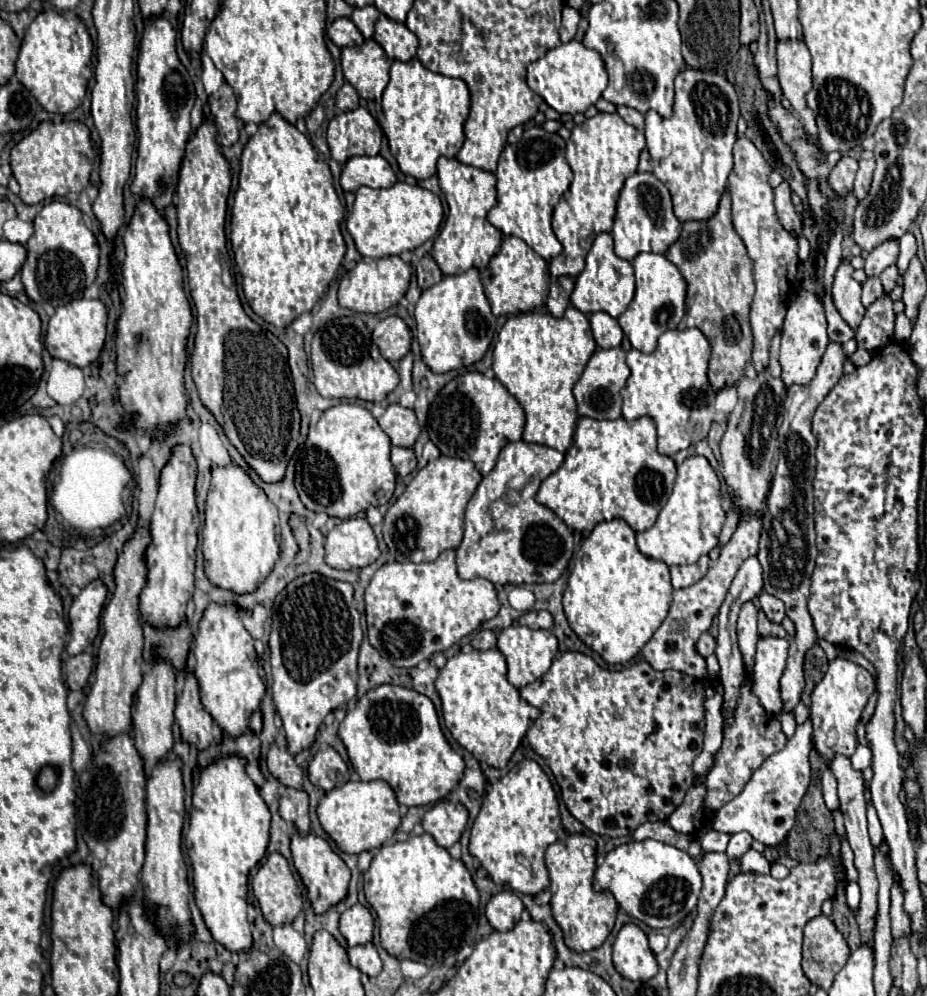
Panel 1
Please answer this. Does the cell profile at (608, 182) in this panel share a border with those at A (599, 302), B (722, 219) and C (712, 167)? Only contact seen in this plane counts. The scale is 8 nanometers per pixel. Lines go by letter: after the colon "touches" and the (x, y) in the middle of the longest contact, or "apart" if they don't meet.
A: touches (589, 251)
B: apart
C: touches (645, 138)

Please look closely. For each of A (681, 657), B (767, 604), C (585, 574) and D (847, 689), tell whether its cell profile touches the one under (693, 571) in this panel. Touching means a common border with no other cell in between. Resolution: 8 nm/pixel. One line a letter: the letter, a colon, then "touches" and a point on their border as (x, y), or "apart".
A: touches (697, 581)
B: apart
C: touches (670, 578)
D: apart

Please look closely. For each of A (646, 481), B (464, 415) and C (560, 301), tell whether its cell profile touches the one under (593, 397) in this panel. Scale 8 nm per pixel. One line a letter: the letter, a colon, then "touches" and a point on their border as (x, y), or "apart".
A: touches (599, 420)
B: apart
C: apart

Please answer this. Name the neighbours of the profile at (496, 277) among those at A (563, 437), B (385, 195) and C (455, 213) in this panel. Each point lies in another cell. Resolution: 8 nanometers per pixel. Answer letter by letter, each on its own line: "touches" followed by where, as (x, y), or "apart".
A: touches (524, 312)
B: apart
C: touches (495, 255)

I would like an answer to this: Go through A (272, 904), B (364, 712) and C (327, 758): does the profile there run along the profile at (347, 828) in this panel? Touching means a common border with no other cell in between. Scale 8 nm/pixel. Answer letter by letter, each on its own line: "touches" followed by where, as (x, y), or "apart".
A: apart
B: touches (387, 784)
C: touches (337, 787)

